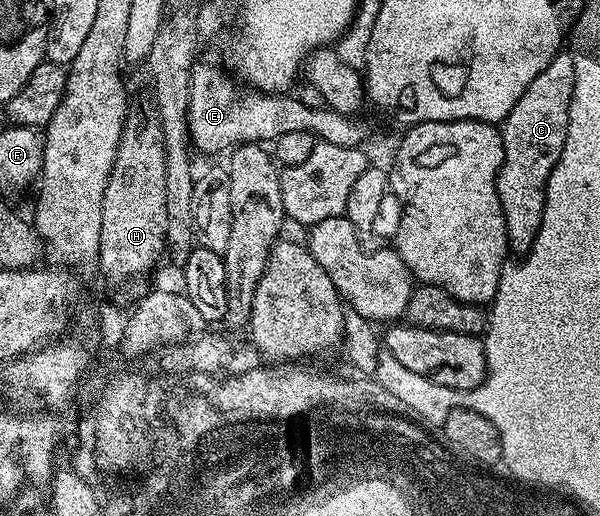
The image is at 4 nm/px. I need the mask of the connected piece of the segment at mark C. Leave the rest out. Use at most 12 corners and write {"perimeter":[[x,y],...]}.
{"perimeter":[[560,51],[500,122],[498,198],[511,254],[529,253],[568,135]]}

